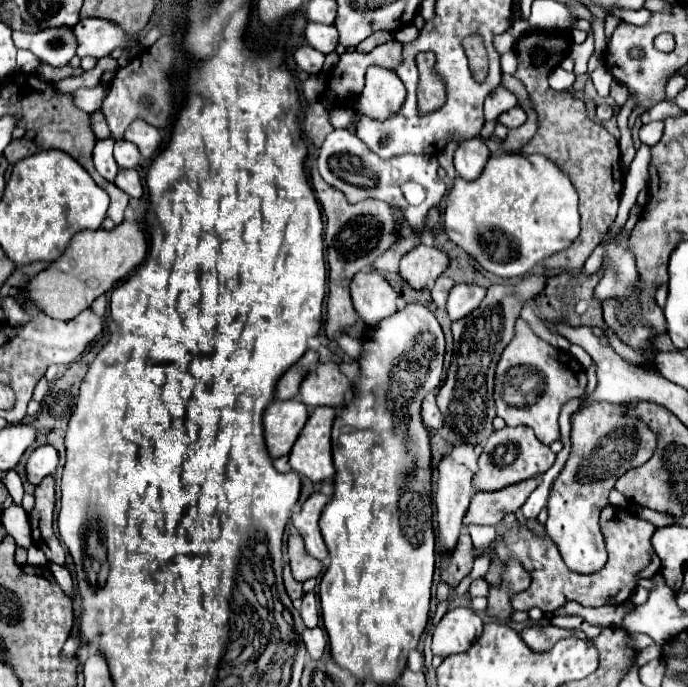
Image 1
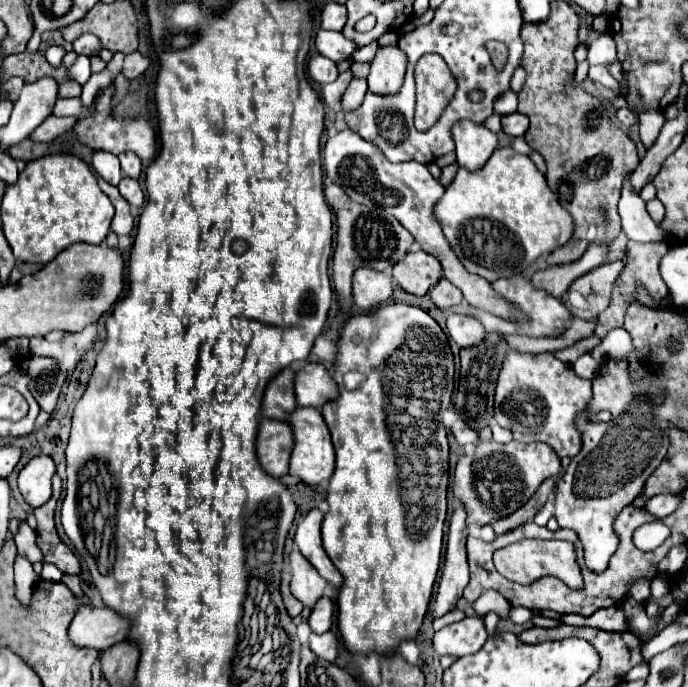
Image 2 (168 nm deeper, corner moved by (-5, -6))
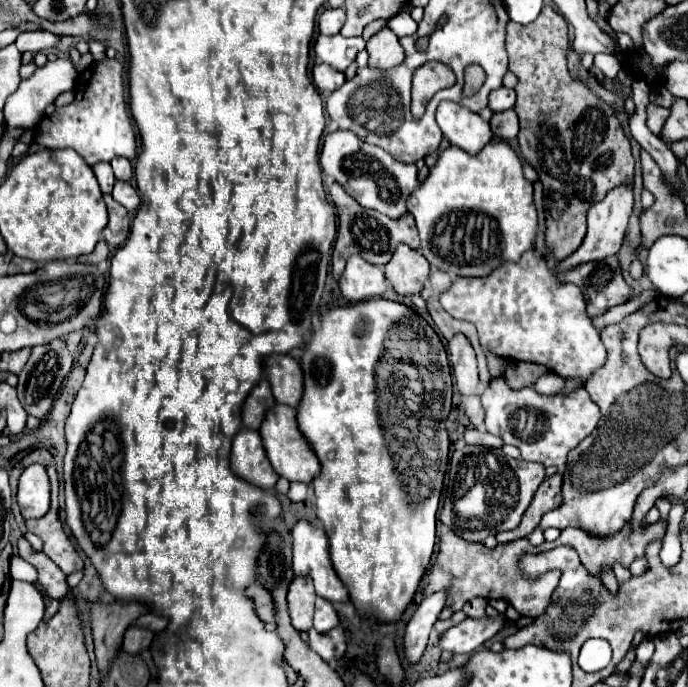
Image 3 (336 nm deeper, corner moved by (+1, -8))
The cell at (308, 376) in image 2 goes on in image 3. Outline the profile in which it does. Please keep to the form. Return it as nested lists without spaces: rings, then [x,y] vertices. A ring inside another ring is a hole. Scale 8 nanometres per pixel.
[[[291,355],[265,357],[265,373],[277,403],[297,407],[303,397],[303,369]]]

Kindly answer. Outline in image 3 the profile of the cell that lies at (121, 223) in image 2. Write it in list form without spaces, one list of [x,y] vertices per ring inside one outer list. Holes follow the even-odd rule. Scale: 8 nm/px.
[[[103,195],[105,203],[107,203],[107,209],[109,209],[109,223],[107,227],[103,229],[103,239],[113,245],[113,247],[119,247],[125,243],[127,235],[129,235],[129,225],[131,225],[131,219],[127,217],[127,211],[123,205],[119,205],[111,195]]]

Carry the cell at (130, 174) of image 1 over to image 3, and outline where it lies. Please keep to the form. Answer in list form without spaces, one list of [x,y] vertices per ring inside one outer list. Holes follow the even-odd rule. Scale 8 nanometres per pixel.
[[[117,181],[111,195],[113,195],[113,199],[115,199],[117,203],[121,203],[129,213],[137,211],[137,207],[139,207],[139,203],[141,203],[137,191],[135,191],[133,185],[127,183],[127,181]]]

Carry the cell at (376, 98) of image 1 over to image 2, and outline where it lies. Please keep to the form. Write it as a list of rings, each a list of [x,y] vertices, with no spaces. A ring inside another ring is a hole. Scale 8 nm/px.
[[[397,45],[379,47],[369,71],[369,89],[377,95],[397,93],[403,85],[407,55]]]

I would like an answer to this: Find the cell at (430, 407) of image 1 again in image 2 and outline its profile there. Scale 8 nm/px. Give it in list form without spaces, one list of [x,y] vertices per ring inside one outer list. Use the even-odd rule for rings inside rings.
[[[457,421],[457,423],[453,423],[453,425],[451,425],[451,433],[453,433],[453,437],[457,439],[457,443],[459,443],[459,445],[475,443],[475,441],[479,439],[477,431],[475,431],[475,429],[471,429],[465,421]]]

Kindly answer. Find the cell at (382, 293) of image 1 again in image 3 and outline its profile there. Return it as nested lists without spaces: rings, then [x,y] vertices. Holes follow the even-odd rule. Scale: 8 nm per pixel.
[[[359,255],[347,259],[347,267],[339,279],[341,293],[347,301],[359,303],[373,297],[381,297],[387,289],[387,279],[383,269],[367,263]]]

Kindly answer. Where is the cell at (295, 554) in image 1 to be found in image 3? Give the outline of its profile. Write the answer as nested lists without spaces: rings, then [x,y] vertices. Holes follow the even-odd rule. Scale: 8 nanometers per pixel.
[[[295,575],[289,593],[287,593],[287,603],[289,603],[289,613],[291,613],[291,623],[297,631],[309,631],[313,623],[313,603],[315,603],[315,589],[313,589],[313,579],[309,575]]]

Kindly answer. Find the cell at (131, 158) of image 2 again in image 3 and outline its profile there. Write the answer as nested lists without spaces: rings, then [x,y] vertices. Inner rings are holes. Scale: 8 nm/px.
[[[115,157],[111,161],[111,167],[115,171],[115,177],[121,179],[121,181],[129,181],[133,177],[133,167],[131,167],[131,161],[125,159],[125,157]]]

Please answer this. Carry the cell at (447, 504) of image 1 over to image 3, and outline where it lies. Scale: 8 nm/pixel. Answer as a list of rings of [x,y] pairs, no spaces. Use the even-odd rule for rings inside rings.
[[[445,589],[437,591],[437,593],[431,593],[421,601],[417,611],[409,619],[409,623],[405,627],[403,647],[405,647],[405,657],[411,663],[417,663],[421,659],[421,655],[425,651],[425,645],[427,645],[427,639],[429,639],[429,629],[439,619],[439,613],[443,611],[445,601],[447,601],[447,591]]]

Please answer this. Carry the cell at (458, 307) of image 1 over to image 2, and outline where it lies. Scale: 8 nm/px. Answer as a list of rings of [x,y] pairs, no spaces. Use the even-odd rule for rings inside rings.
[[[447,315],[447,331],[461,349],[471,349],[471,345],[479,345],[485,337],[483,325],[475,317],[463,315]]]

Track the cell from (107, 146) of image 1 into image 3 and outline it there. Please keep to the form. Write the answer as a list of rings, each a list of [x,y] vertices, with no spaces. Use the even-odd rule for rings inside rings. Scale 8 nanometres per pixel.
[[[97,163],[93,167],[93,173],[101,185],[101,191],[103,193],[111,193],[113,189],[113,183],[115,183],[115,175],[113,175],[113,169],[111,169],[111,163]]]

